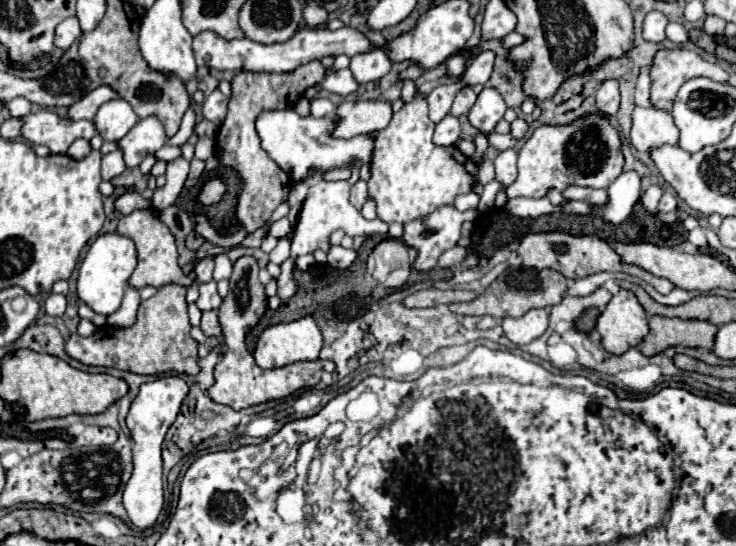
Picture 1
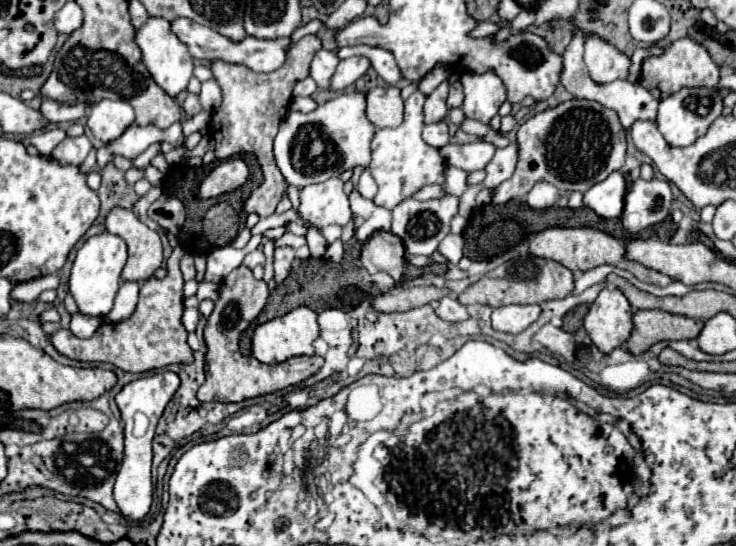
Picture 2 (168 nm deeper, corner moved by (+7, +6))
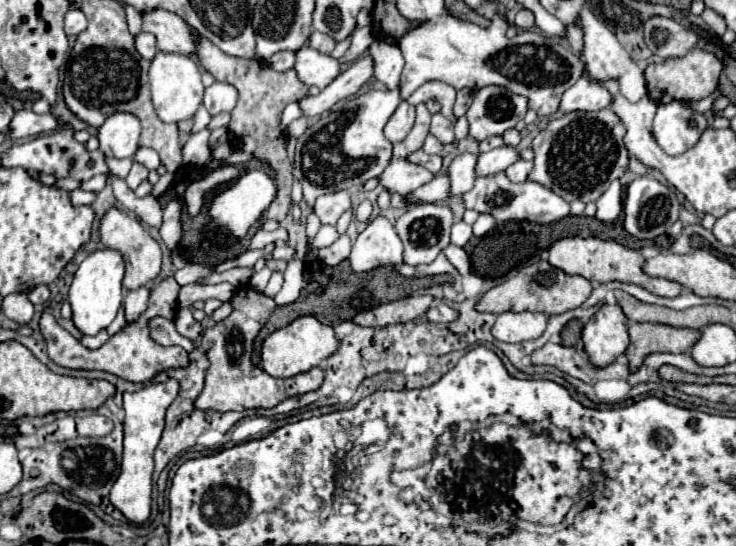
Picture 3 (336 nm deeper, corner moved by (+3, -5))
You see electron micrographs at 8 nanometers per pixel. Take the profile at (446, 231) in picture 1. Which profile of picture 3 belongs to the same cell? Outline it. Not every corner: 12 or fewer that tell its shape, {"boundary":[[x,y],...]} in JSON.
{"boundary":[[423,203],[395,223],[405,263],[431,263],[447,245],[453,213]]}

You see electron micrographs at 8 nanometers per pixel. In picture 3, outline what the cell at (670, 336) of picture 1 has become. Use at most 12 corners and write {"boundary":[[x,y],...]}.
{"boundary":[[629,323],[625,357],[635,373],[647,355],[685,353],[701,333]]}

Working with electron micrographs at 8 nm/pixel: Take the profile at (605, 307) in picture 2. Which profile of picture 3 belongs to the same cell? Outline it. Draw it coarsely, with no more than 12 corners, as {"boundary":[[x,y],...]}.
{"boundary":[[617,303],[583,327],[581,341],[595,367],[623,355],[629,333]]}

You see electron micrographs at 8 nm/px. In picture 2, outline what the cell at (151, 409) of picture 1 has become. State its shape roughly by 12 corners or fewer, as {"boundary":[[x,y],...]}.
{"boundary":[[157,372],[115,396],[125,458],[113,498],[141,520],[153,502],[151,440],[179,388]]}

